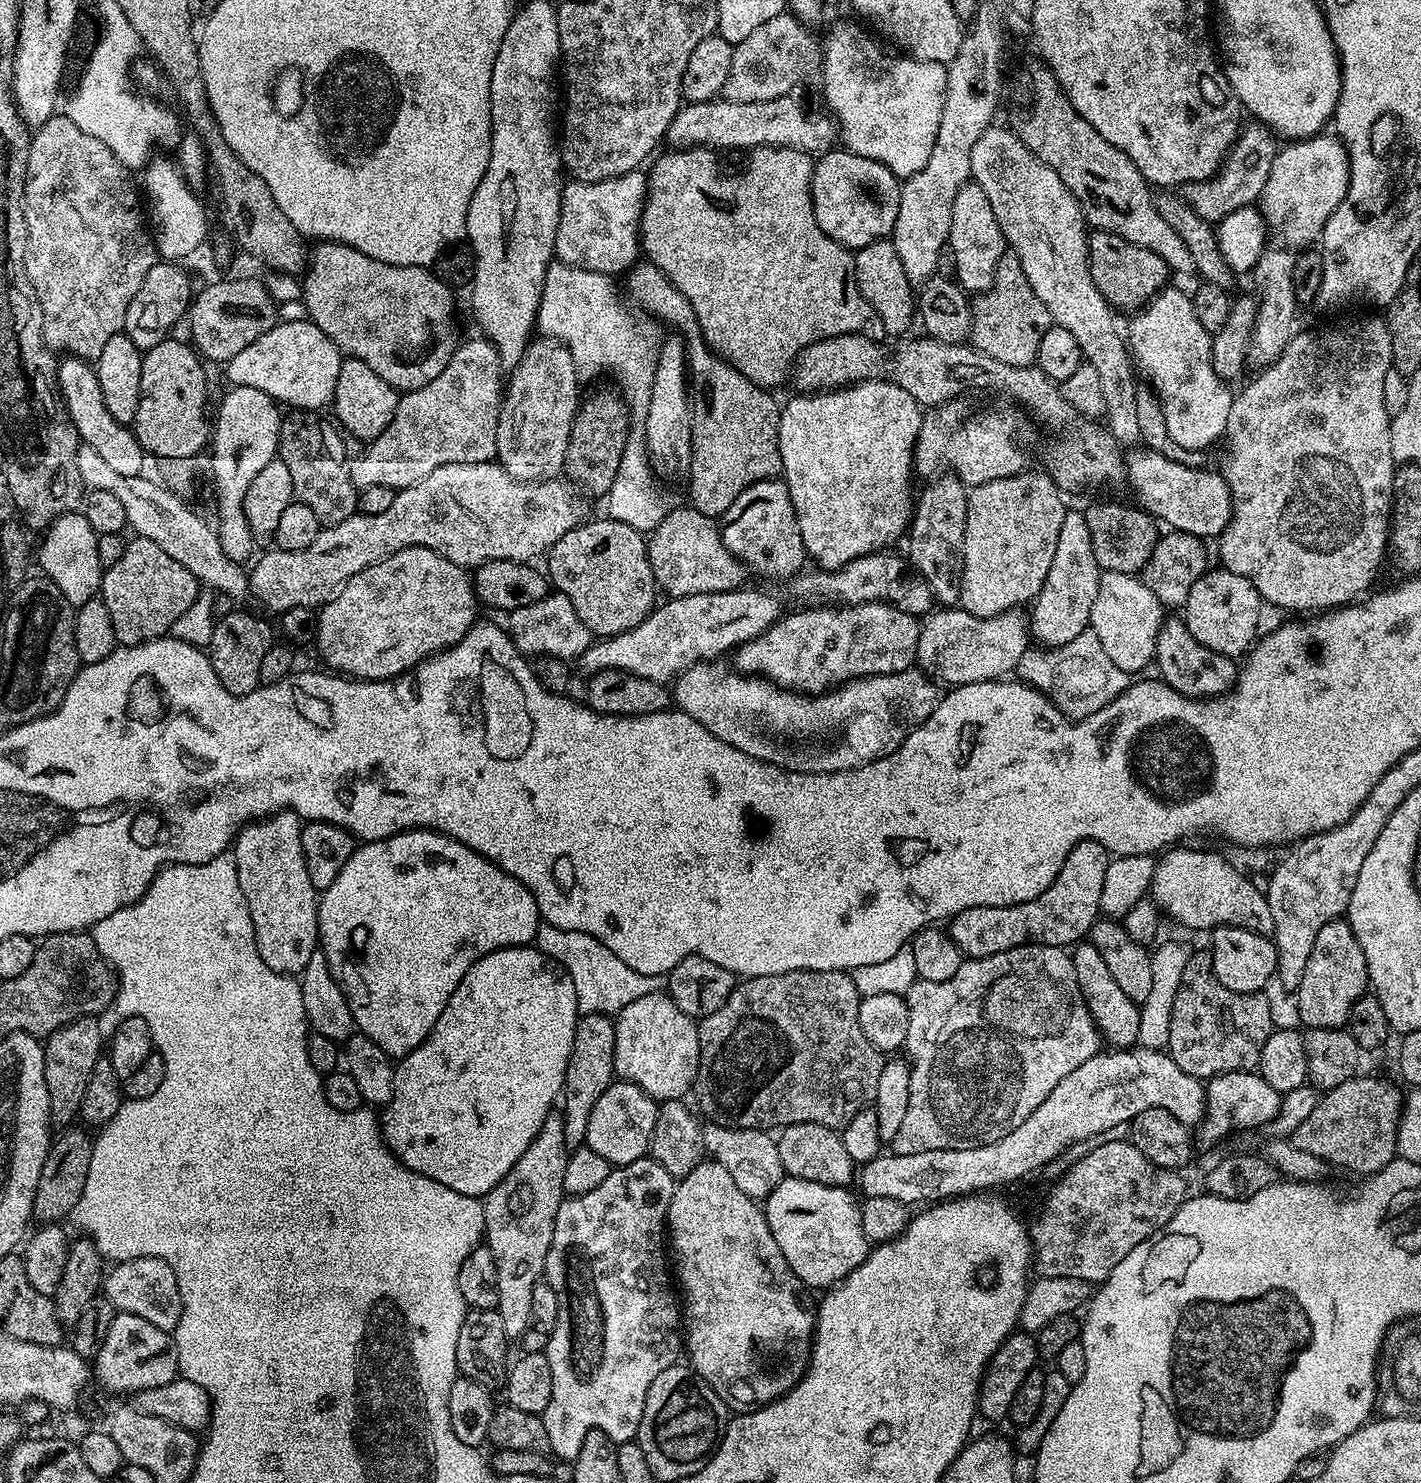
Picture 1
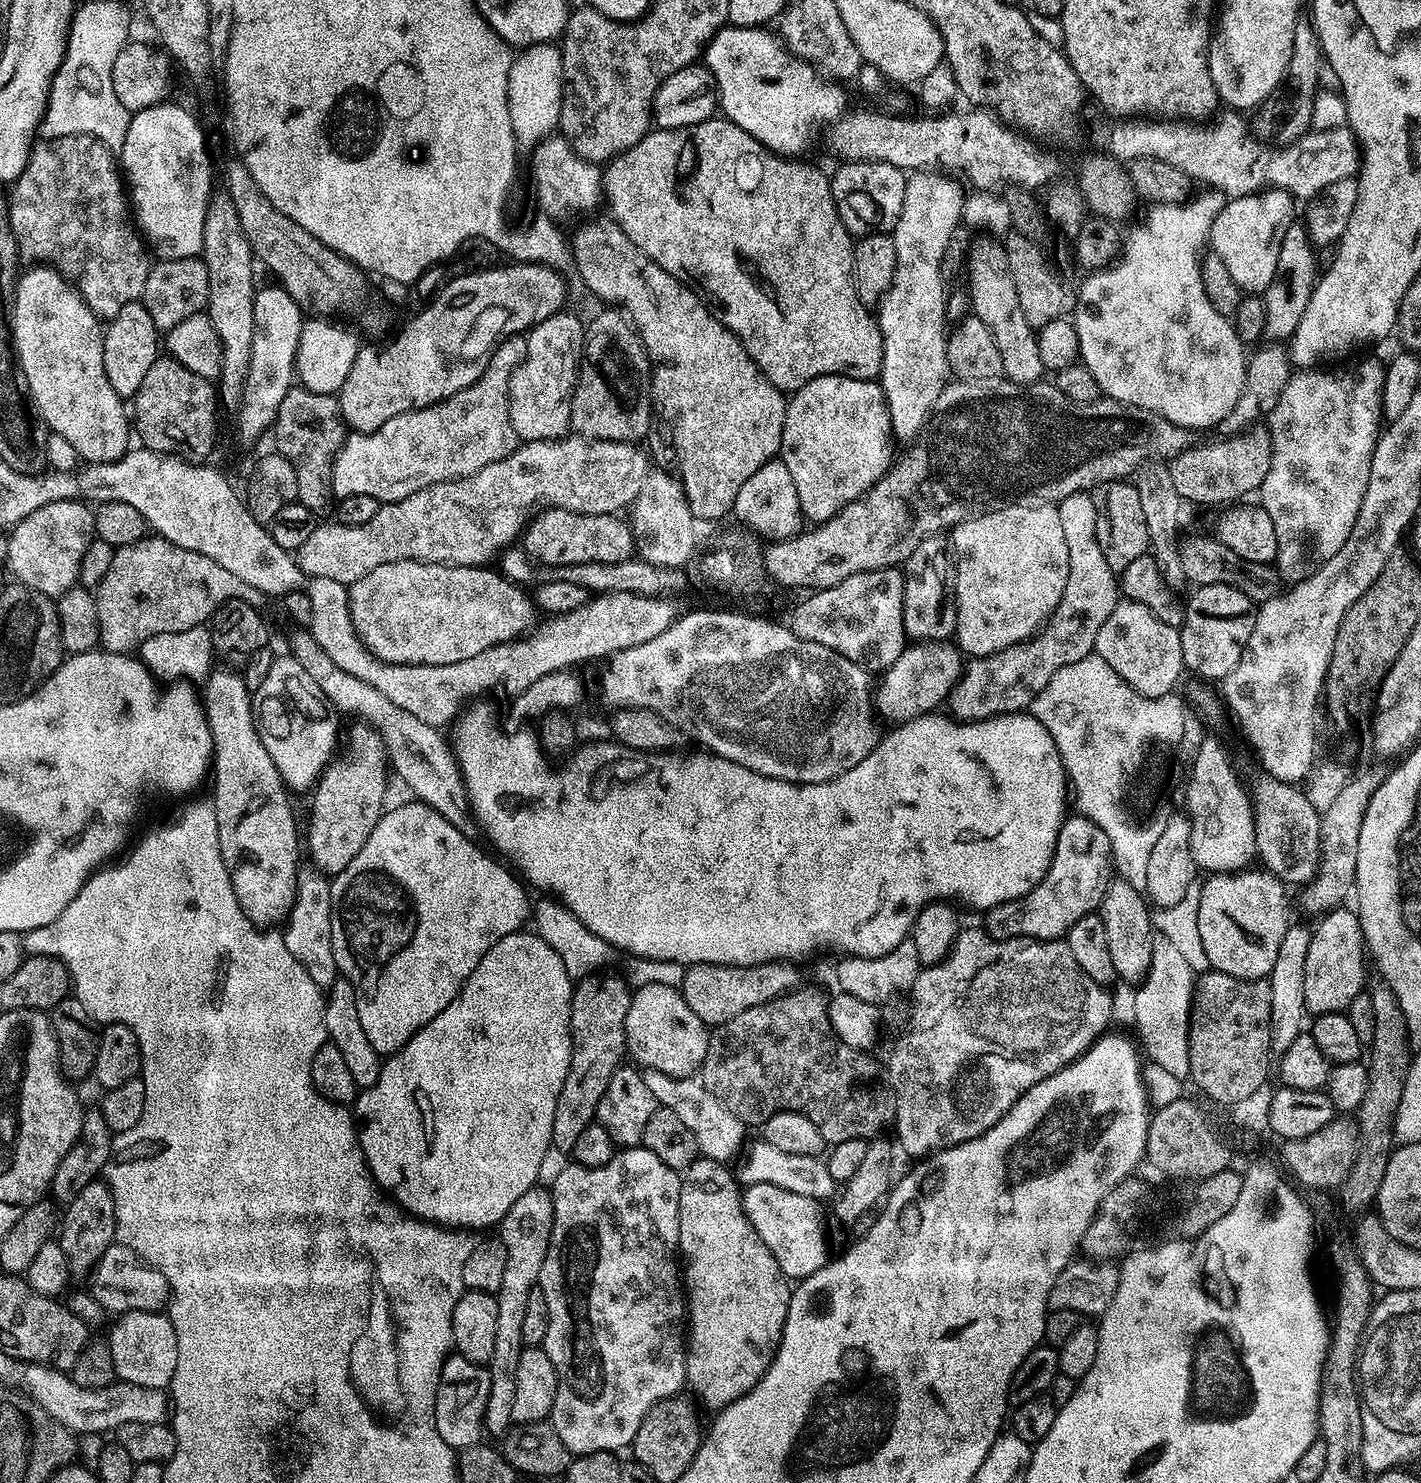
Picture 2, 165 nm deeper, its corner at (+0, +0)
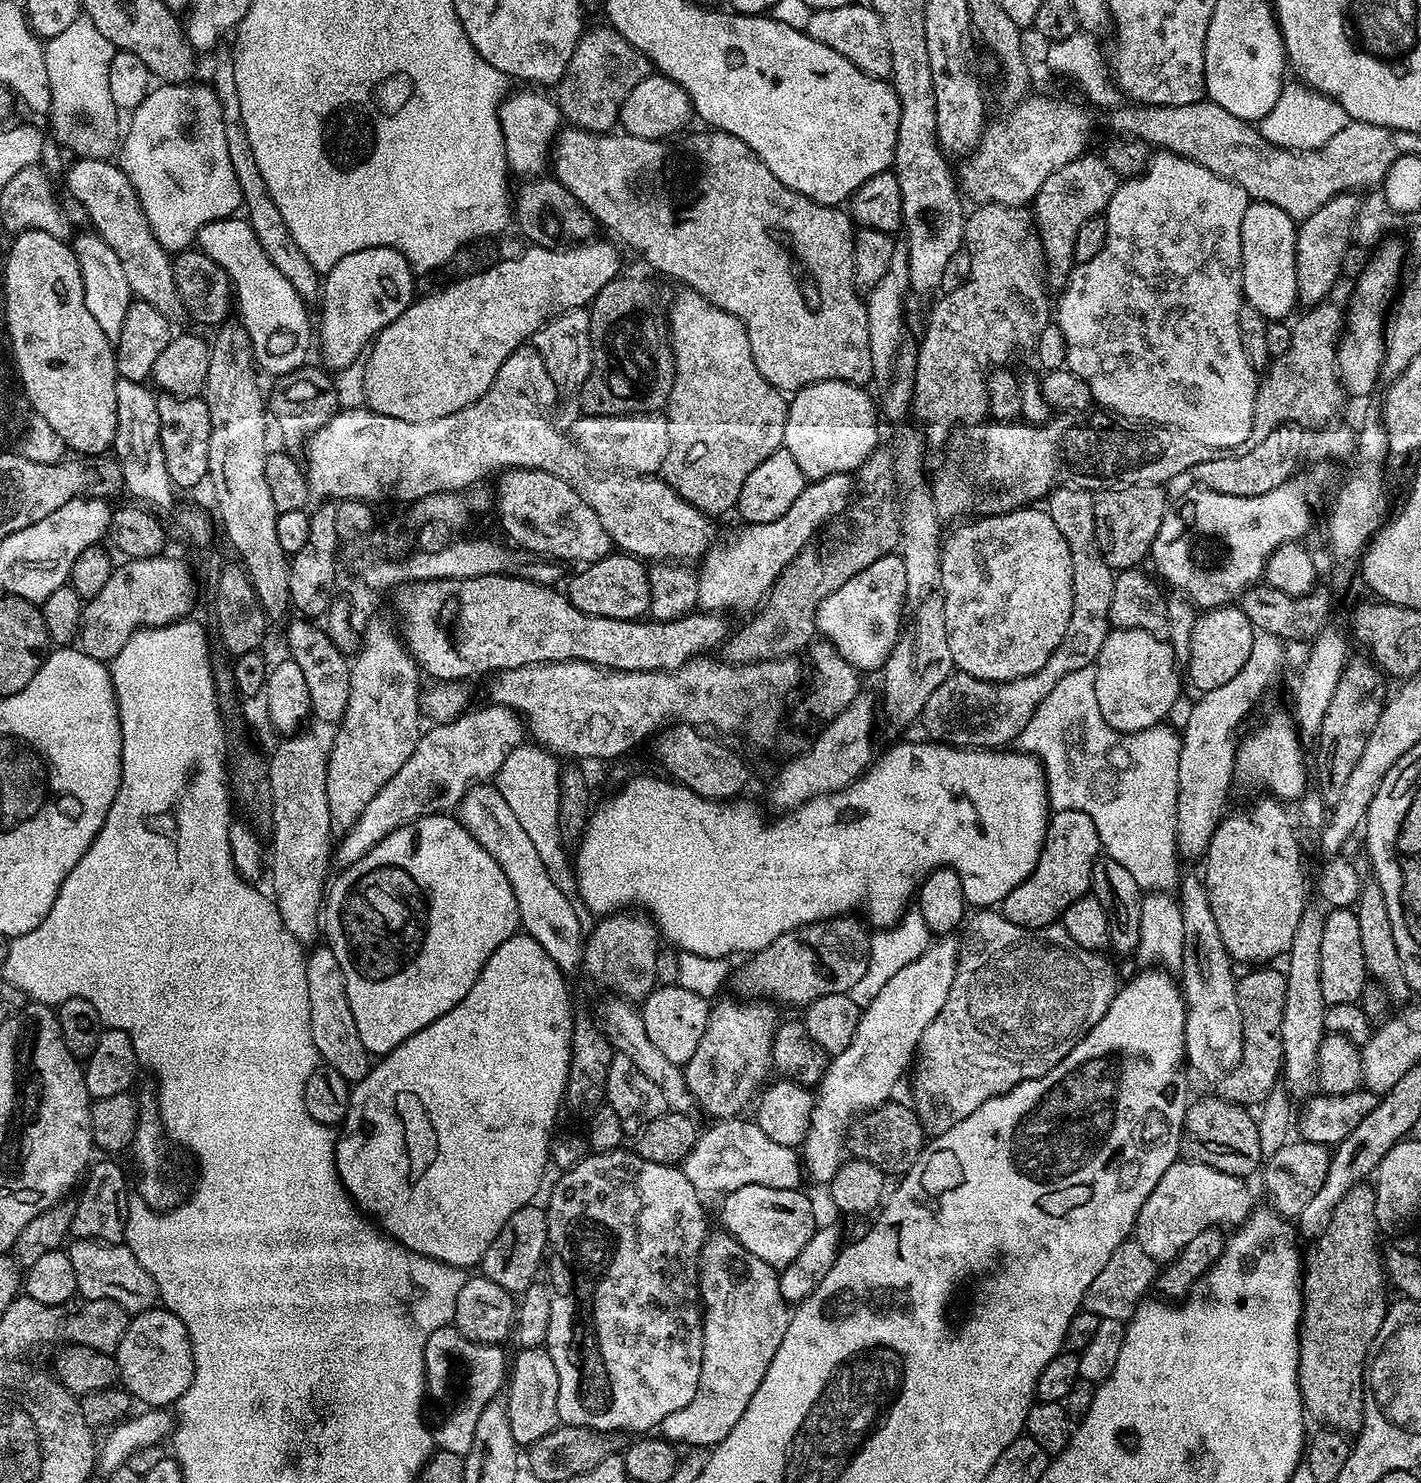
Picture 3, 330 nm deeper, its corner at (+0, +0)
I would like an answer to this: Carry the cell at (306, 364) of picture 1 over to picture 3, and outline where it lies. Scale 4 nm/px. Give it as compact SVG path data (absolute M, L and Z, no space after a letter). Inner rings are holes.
M367 248L354 254L346 254L342 262L338 262L323 277L322 299L320 304L320 352L324 355L323 363L332 370L348 370L356 359L376 339L381 330L390 326L414 302L412 291L415 290L414 273L408 259L397 248Z

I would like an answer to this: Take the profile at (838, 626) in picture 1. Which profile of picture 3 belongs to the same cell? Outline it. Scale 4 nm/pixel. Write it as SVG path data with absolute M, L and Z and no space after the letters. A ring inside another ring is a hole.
M900 554L882 557L867 566L866 570L854 574L817 606L816 627L819 635L832 643L854 668L883 669L901 639L900 615L906 609L906 594L904 557Z

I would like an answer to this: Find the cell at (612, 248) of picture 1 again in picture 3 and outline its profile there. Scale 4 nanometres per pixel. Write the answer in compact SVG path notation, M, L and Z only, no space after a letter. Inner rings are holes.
M540 90L528 91L532 92L513 91L505 96L500 102L498 115L509 169L513 173L521 172L521 177L536 178L549 163L550 149L562 128L562 117L560 105L551 95L543 96Z

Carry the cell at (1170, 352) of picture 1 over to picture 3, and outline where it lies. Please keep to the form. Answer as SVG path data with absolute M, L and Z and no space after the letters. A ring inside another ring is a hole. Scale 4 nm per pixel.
M1156 150L1148 157L1148 162L1145 164L1143 171L1139 175L1129 176L1123 182L1117 183L1116 192L1109 198L1106 209L1106 219L1108 221L1108 237L1102 246L1102 250L1098 250L1098 254L1094 254L1094 258L1089 260L1081 260L1073 267L1071 275L1067 280L1067 284L1063 286L1059 293L1060 305L1055 305L1054 320L1059 324L1062 334L1064 335L1064 347L1066 349L1066 364L1072 369L1072 372L1078 374L1090 386L1092 391L1092 399L1097 405L1105 404L1106 407L1112 408L1113 413L1119 414L1125 418L1135 418L1140 422L1151 422L1156 426L1171 426L1173 429L1185 428L1197 441L1201 440L1204 444L1209 444L1212 448L1224 448L1220 450L1236 450L1241 446L1249 443L1248 435L1252 432L1252 424L1257 423L1256 419L1256 385L1258 383L1257 369L1250 366L1250 358L1246 354L1246 350L1242 348L1242 334L1238 334L1238 318L1240 317L1240 308L1246 303L1244 299L1244 283L1242 282L1242 274L1240 273L1240 263L1242 262L1242 214L1246 214L1250 203L1249 196L1244 192L1243 187L1236 184L1234 181L1220 177L1216 173L1212 173L1206 166L1200 165L1194 160L1188 160L1177 153L1167 150Z

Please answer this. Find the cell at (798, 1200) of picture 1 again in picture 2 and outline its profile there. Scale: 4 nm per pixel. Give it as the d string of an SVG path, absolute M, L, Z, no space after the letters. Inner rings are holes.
M750 1184L743 1189L744 1213L754 1226L758 1238L774 1254L785 1276L799 1282L814 1274L823 1264L828 1263L828 1232L824 1229L824 1212L821 1201L782 1190L782 1186Z

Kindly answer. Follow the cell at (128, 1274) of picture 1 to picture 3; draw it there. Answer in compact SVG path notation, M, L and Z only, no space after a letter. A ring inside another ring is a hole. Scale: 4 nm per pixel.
M76 1238L67 1245L66 1251L70 1262L74 1262L76 1290L83 1299L112 1300L132 1314L143 1312L157 1303L154 1278L146 1274L142 1262L138 1262L124 1244L102 1244L99 1240Z

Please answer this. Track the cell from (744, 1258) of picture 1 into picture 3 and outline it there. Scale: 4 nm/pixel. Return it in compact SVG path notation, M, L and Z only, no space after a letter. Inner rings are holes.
M713 1231L705 1239L704 1248L700 1251L700 1299L703 1304L704 1345L702 1346L702 1374L698 1378L698 1390L682 1410L674 1410L674 1414L666 1414L658 1425L658 1432L663 1439L688 1448L707 1448L720 1444L734 1426L738 1426L738 1418L746 1414L746 1406L750 1406L750 1398L754 1398L754 1390L762 1386L762 1378L766 1378L766 1370L770 1370L770 1362L774 1362L774 1354L778 1354L778 1346L782 1346L782 1338L786 1334L786 1326L790 1319L790 1310L780 1293L780 1277L777 1269L772 1268L762 1258L750 1254L729 1232Z

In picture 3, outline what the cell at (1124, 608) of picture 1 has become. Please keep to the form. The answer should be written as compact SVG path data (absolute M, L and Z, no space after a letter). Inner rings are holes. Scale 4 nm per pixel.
M1115 627L1112 631L1109 631L1106 642L1102 642L1102 650L1098 654L1096 663L1094 665L1096 669L1096 693L1098 694L1098 704L1104 715L1104 720L1114 729L1116 732L1130 733L1130 732L1141 732L1147 728L1152 728L1155 724L1161 723L1165 719L1164 715L1171 710L1176 704L1176 699L1180 696L1180 676L1182 680L1182 672L1176 669L1178 666L1178 659L1174 649L1172 649L1167 639L1161 638L1155 632L1147 632L1141 628L1117 628Z

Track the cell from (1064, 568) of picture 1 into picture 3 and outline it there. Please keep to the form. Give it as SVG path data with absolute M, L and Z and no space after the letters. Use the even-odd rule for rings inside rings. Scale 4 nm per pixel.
M1057 486L1052 489L1046 500L1046 511L1054 518L1054 522L1062 534L1066 538L1070 550L1072 551L1072 577L1074 578L1074 606L1072 607L1072 617L1070 618L1070 626L1066 630L1066 634L1062 638L1062 642L1056 647L1052 657L1046 662L1046 666L1042 666L1042 670L1038 670L1033 676L1026 678L1018 678L1017 680L975 680L973 676L959 670L953 671L944 677L928 692L928 701L924 707L924 711L920 713L918 720L929 737L939 737L941 741L951 741L956 746L971 746L974 748L990 748L993 750L1003 749L1011 742L1019 741L1020 732L1026 726L1026 722L1030 722L1030 718L1034 714L1034 710L1038 710L1038 706L1046 698L1046 694L1050 694L1050 690L1054 690L1054 686L1058 682L1062 682L1062 678L1066 678L1066 674L1070 674L1074 670L1082 670L1083 668L1093 667L1098 658L1098 654L1102 650L1102 642L1106 642L1110 631L1110 606L1114 598L1114 582L1116 577L1114 570L1100 555L1100 550L1096 540L1096 502L1093 493L1088 493L1084 486Z

